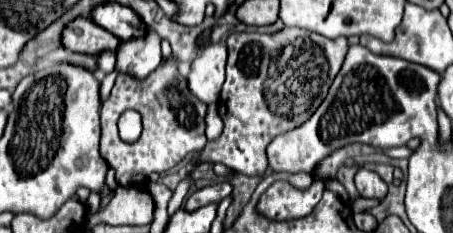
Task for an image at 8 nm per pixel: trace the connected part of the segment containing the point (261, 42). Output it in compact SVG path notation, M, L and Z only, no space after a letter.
M283 28L275 34L261 34L261 32L231 34L227 38L227 48L229 48L227 78L219 98L219 114L225 122L225 128L217 140L207 142L197 164L221 162L235 172L241 172L247 176L263 176L267 170L267 154L265 154L267 144L275 136L289 132L301 126L305 120L309 120L309 116L317 110L317 106L327 96L327 90L335 80L337 72L341 70L349 44L345 36L329 40L329 38L323 38L321 34L315 34L303 28Z

